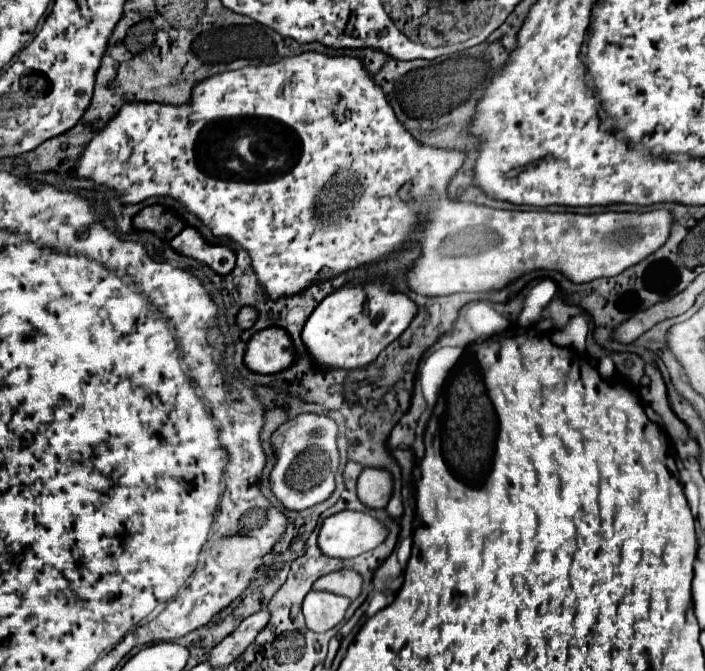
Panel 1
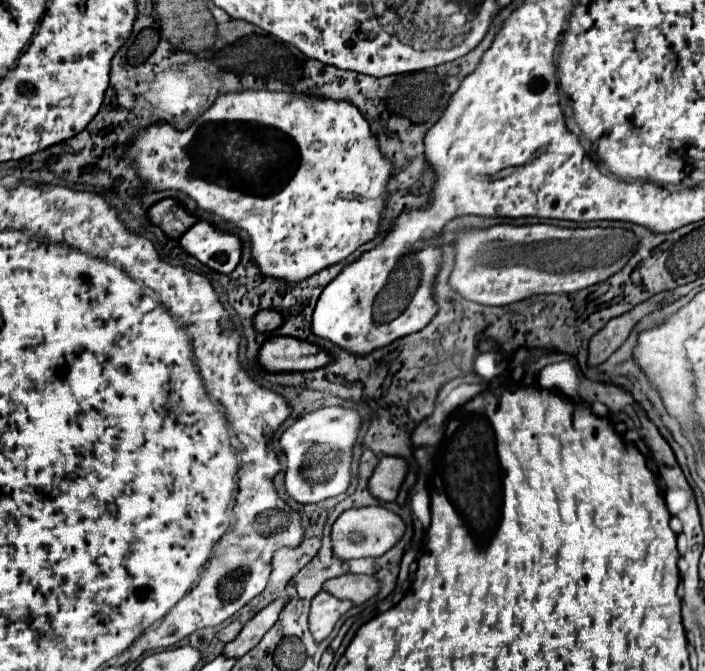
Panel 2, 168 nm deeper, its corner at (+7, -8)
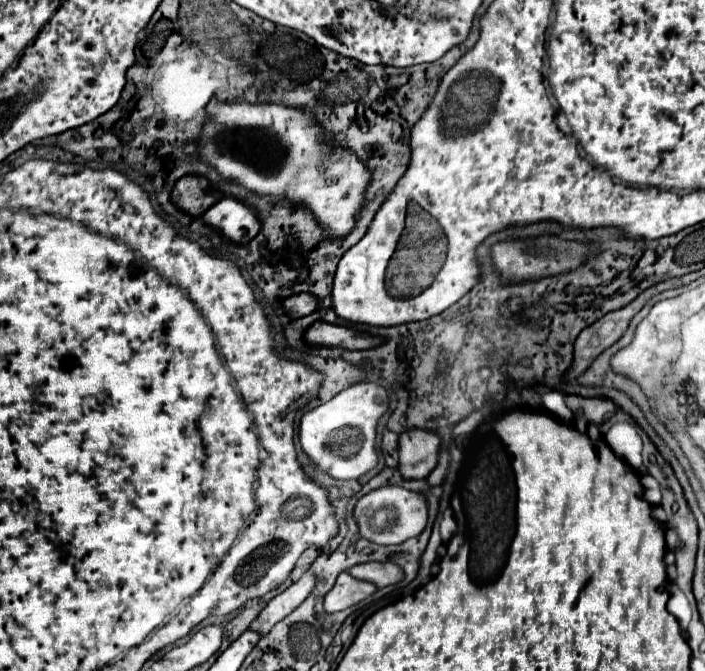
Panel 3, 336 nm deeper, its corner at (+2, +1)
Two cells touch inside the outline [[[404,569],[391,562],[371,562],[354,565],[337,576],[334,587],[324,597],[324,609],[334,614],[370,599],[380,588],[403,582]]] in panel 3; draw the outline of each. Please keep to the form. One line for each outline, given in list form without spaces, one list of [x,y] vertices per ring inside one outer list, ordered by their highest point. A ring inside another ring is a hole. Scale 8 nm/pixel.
[[[371,562],[360,563],[354,565],[352,569],[348,570],[351,576],[368,581],[377,586],[377,588],[384,588],[393,586],[403,582],[405,578],[404,569],[399,565],[391,562]]]
[[[345,570],[337,576],[334,587],[324,597],[324,609],[330,614],[338,613],[364,599],[370,599],[378,589],[373,583],[357,579]]]

